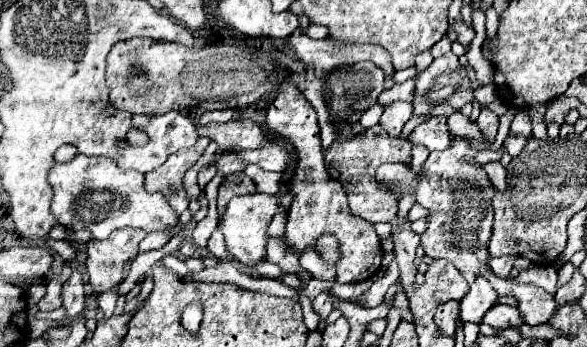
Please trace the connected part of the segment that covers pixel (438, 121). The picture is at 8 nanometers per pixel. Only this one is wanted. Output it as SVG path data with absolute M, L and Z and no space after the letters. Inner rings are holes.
M448 115L430 117L420 123L414 133L408 137L412 145L426 145L430 151L444 151L452 143L452 133L448 129Z

